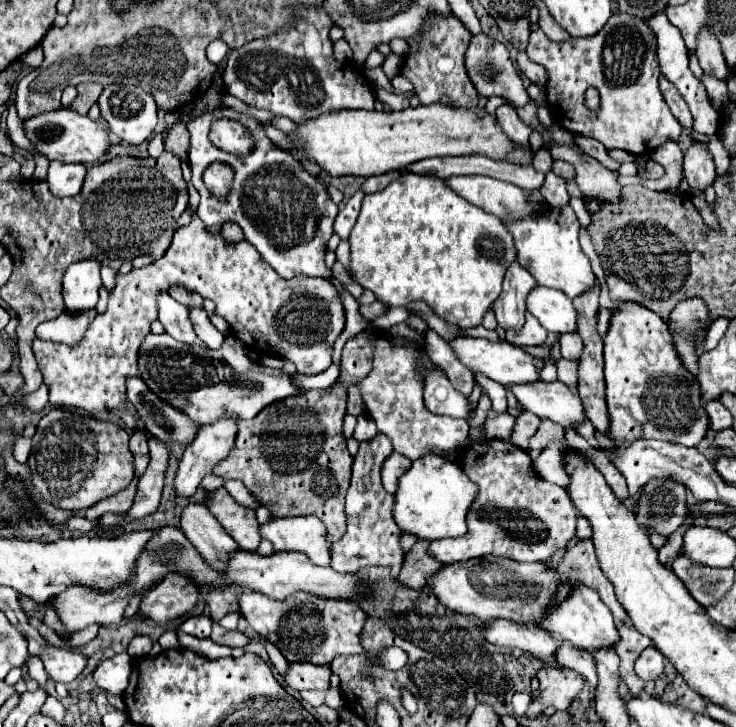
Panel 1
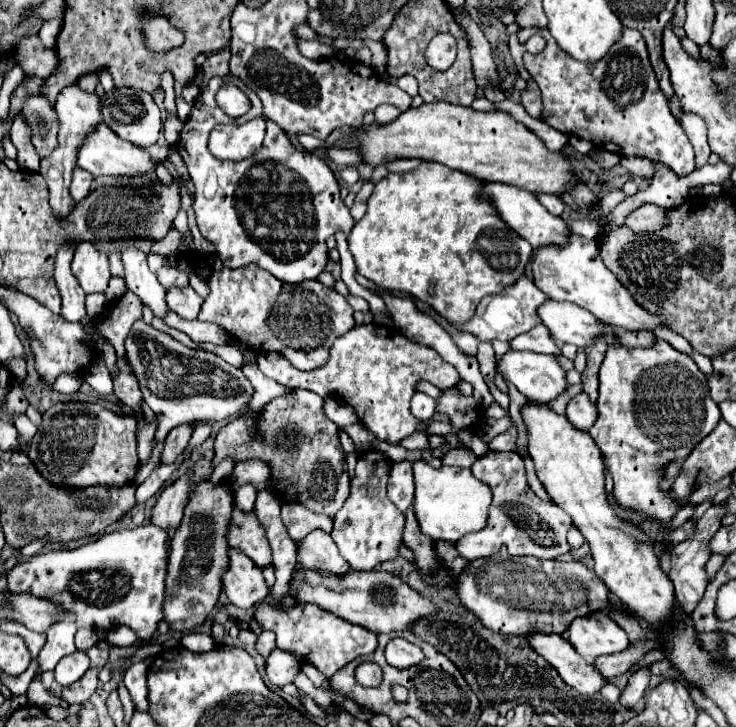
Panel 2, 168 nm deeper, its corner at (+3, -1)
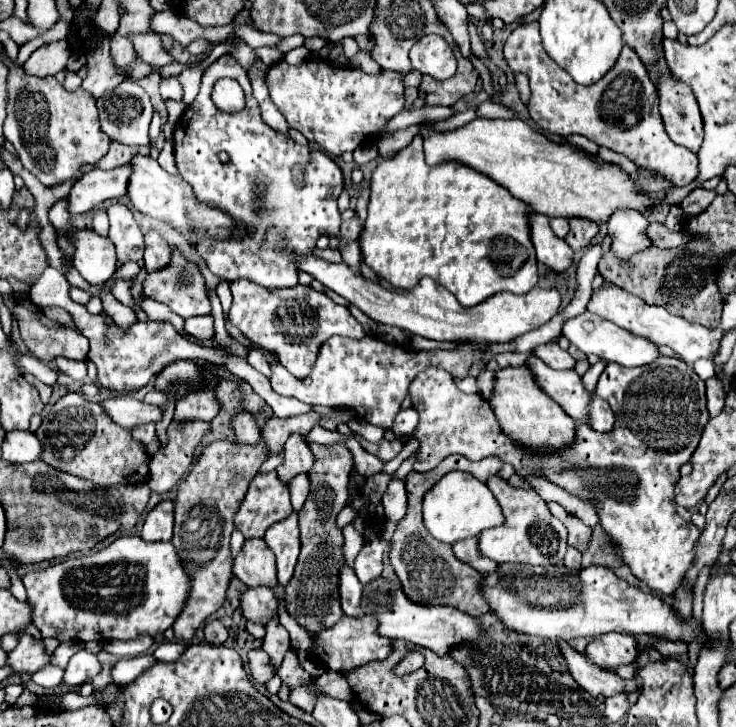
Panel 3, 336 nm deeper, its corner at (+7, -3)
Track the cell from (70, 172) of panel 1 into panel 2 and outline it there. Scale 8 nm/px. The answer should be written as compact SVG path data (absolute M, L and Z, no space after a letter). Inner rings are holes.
M75 168L73 170L73 178L71 178L71 186L69 186L69 194L73 200L81 200L89 194L91 190L91 174L85 172L83 168Z

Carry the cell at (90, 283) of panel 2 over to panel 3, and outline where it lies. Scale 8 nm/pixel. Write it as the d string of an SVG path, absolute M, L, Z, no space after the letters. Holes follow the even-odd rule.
M73 230L69 232L73 244L73 266L91 284L103 284L117 268L115 246L107 236L99 236L95 230Z

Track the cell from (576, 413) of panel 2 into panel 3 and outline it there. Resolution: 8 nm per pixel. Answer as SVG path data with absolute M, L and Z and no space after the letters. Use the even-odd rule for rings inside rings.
M593 394L593 402L589 404L589 420L591 420L593 430L611 432L613 424L615 424L615 414L605 400L595 398L595 394Z

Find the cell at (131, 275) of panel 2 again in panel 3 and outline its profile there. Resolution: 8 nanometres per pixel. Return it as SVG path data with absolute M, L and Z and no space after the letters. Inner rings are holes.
M111 204L109 214L109 238L117 248L117 260L143 260L143 234L125 204Z

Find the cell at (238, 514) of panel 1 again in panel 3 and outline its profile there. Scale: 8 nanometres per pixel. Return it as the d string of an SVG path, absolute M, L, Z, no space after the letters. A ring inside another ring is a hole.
M245 540L243 550L235 558L233 566L235 576L247 586L267 586L277 588L277 566L275 566L275 554L263 540Z

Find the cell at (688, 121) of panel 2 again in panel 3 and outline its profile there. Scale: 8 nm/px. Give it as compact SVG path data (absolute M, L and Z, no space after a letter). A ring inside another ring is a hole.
M667 72L657 80L657 94L667 136L675 144L683 144L691 152L697 152L703 142L703 120L689 84Z

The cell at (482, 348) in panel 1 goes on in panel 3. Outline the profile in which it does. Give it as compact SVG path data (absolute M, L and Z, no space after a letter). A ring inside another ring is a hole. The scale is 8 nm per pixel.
M531 356L527 360L541 388L573 418L589 424L587 406L591 402L591 394L585 390L581 376L575 370L551 370L539 358Z

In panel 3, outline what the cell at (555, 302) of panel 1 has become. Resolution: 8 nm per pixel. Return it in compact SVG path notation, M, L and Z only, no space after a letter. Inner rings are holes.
M583 312L577 318L571 318L563 324L563 336L569 338L569 342L573 346L577 346L581 352L585 354L597 354L599 358L605 358L609 362L617 362L621 366L649 366L655 364L657 358L661 356L659 346L655 342L651 342L645 336L637 336L629 330L623 330L621 326L593 314L593 312Z

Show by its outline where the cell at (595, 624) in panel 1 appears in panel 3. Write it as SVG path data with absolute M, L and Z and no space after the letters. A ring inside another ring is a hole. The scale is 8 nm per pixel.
M627 634L597 636L587 646L585 656L605 670L615 670L623 664L633 664L637 660L637 642L633 636Z

